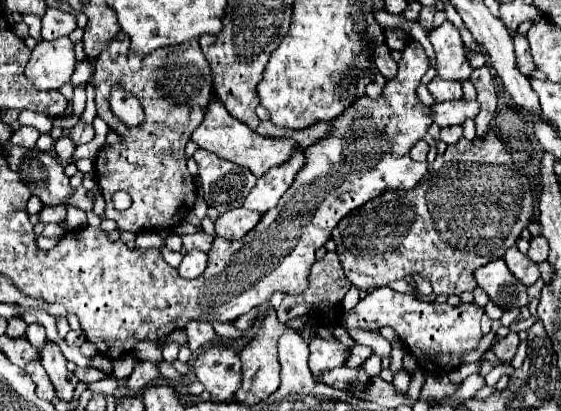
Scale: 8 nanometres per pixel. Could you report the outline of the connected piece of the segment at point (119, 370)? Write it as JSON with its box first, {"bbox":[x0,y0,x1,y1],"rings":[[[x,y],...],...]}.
{"bbox":[112,353,138,379],"rings":[[[130,353],[130,355],[124,355],[124,357],[120,357],[120,359],[114,359],[112,363],[114,363],[114,373],[112,373],[112,375],[118,377],[118,379],[126,379],[126,377],[130,377],[130,373],[134,371],[138,359]]]}

